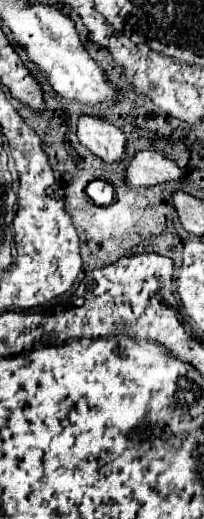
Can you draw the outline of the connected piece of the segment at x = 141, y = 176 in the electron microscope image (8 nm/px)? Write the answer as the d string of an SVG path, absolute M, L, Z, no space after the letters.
M138 150L126 168L126 184L132 186L154 186L170 182L182 176L182 170L164 154L156 150Z

